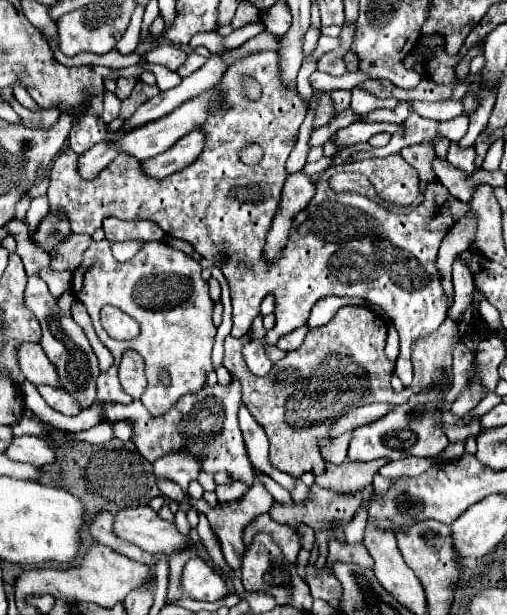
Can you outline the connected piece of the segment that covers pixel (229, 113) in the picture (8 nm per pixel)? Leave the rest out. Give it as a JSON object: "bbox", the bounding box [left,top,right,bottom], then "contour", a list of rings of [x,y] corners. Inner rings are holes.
{"bbox":[47,51,469,387],"contour":[[[273,51],[255,53],[233,63],[223,75],[219,85],[227,91],[227,103],[221,109],[215,109],[207,119],[207,123],[203,125],[203,133],[207,141],[205,141],[203,153],[193,165],[165,179],[151,179],[149,175],[145,175],[139,159],[129,157],[129,153],[119,153],[113,159],[113,163],[109,163],[109,167],[105,167],[105,171],[97,175],[97,179],[81,179],[81,175],[77,175],[79,155],[73,149],[65,147],[61,155],[57,155],[51,167],[51,183],[47,191],[51,211],[57,215],[65,215],[69,219],[73,233],[93,235],[95,229],[99,229],[107,217],[117,217],[125,221],[131,221],[137,217],[137,219],[153,219],[165,233],[177,239],[189,241],[201,257],[217,261],[219,269],[227,279],[227,285],[231,291],[231,303],[233,303],[233,331],[231,331],[233,337],[243,337],[249,333],[253,319],[259,315],[259,305],[267,295],[275,297],[279,337],[307,323],[311,307],[327,295],[347,295],[347,297],[359,297],[359,299],[377,303],[385,309],[385,313],[391,317],[391,321],[399,331],[401,353],[395,363],[395,375],[403,381],[405,387],[409,387],[413,379],[411,345],[419,341],[423,335],[431,335],[433,331],[437,331],[437,327],[447,317],[447,301],[445,301],[447,295],[439,285],[439,273],[435,269],[437,251],[449,227],[453,227],[453,223],[459,217],[463,217],[465,211],[469,211],[469,205],[449,195],[449,191],[435,181],[427,187],[423,205],[403,215],[391,215],[387,213],[387,209],[383,209],[381,205],[377,205],[375,201],[363,195],[347,195],[347,193],[339,195],[331,191],[331,187],[327,185],[329,177],[337,171],[349,169],[349,165],[335,165],[321,173],[317,181],[315,197],[301,213],[295,215],[291,223],[289,239],[281,257],[275,261],[269,261],[265,259],[265,239],[281,203],[281,191],[287,179],[285,163],[297,143],[297,131],[299,131],[299,125],[303,123],[307,101],[299,95],[295,87],[289,87],[283,83],[279,55]],[[247,77],[257,79],[261,83],[261,97],[257,101],[247,99],[243,93],[243,83]],[[247,145],[259,145],[263,149],[263,159],[257,165],[247,165],[241,161],[241,151]]]}

